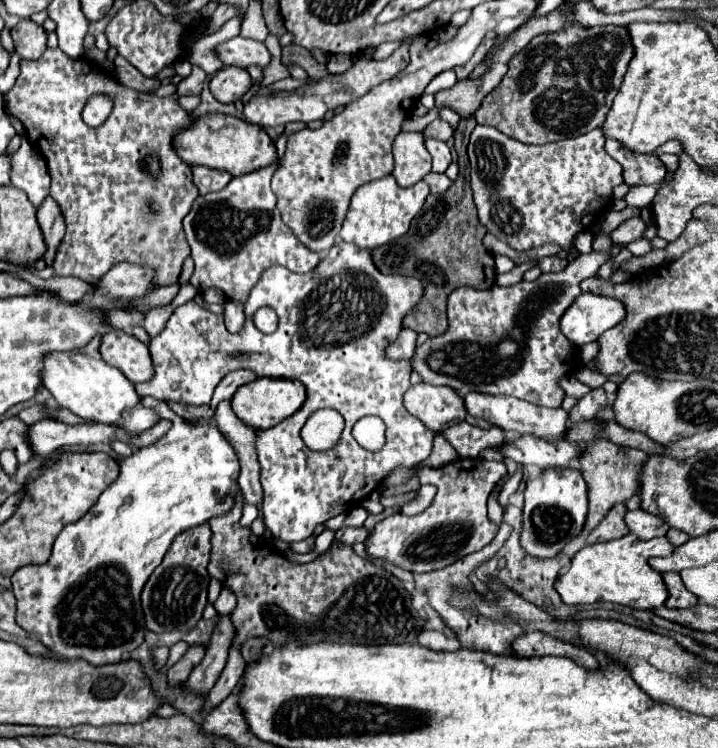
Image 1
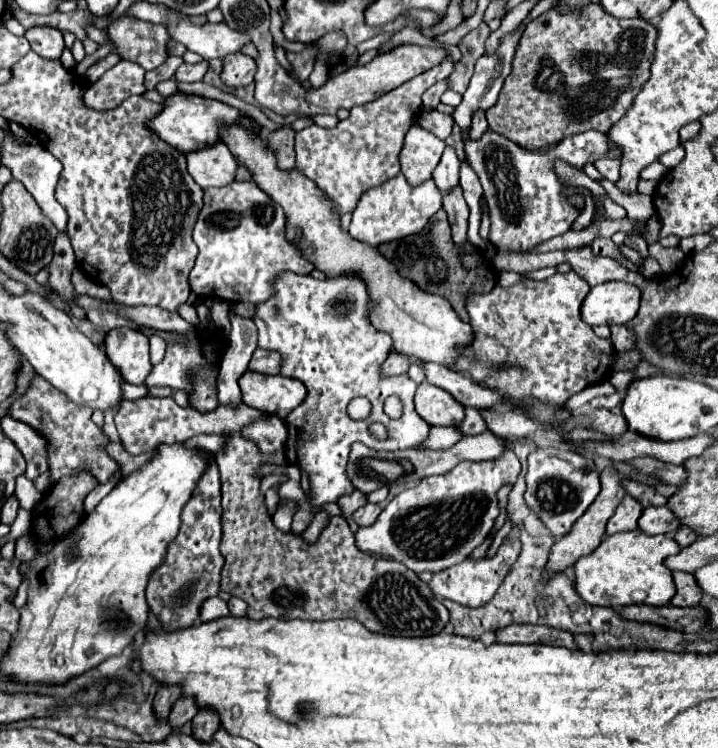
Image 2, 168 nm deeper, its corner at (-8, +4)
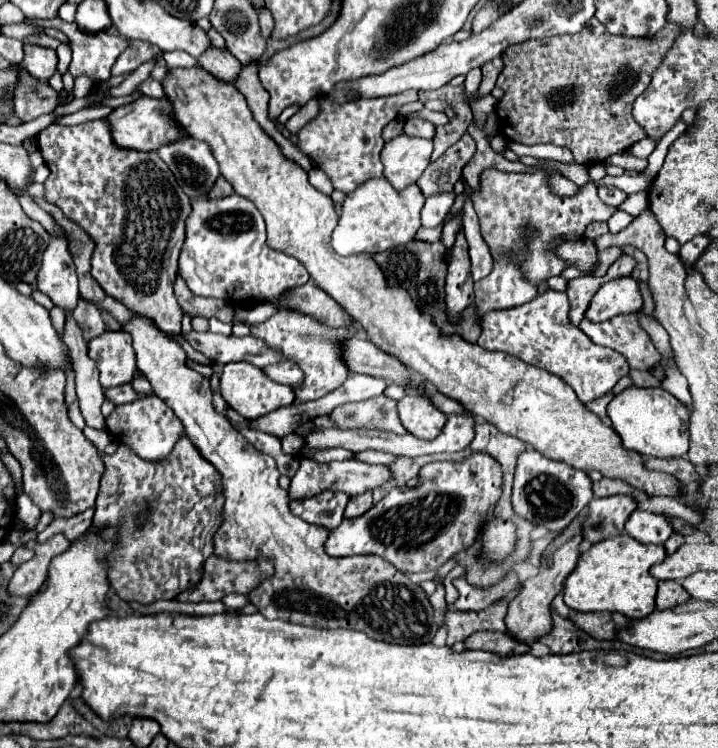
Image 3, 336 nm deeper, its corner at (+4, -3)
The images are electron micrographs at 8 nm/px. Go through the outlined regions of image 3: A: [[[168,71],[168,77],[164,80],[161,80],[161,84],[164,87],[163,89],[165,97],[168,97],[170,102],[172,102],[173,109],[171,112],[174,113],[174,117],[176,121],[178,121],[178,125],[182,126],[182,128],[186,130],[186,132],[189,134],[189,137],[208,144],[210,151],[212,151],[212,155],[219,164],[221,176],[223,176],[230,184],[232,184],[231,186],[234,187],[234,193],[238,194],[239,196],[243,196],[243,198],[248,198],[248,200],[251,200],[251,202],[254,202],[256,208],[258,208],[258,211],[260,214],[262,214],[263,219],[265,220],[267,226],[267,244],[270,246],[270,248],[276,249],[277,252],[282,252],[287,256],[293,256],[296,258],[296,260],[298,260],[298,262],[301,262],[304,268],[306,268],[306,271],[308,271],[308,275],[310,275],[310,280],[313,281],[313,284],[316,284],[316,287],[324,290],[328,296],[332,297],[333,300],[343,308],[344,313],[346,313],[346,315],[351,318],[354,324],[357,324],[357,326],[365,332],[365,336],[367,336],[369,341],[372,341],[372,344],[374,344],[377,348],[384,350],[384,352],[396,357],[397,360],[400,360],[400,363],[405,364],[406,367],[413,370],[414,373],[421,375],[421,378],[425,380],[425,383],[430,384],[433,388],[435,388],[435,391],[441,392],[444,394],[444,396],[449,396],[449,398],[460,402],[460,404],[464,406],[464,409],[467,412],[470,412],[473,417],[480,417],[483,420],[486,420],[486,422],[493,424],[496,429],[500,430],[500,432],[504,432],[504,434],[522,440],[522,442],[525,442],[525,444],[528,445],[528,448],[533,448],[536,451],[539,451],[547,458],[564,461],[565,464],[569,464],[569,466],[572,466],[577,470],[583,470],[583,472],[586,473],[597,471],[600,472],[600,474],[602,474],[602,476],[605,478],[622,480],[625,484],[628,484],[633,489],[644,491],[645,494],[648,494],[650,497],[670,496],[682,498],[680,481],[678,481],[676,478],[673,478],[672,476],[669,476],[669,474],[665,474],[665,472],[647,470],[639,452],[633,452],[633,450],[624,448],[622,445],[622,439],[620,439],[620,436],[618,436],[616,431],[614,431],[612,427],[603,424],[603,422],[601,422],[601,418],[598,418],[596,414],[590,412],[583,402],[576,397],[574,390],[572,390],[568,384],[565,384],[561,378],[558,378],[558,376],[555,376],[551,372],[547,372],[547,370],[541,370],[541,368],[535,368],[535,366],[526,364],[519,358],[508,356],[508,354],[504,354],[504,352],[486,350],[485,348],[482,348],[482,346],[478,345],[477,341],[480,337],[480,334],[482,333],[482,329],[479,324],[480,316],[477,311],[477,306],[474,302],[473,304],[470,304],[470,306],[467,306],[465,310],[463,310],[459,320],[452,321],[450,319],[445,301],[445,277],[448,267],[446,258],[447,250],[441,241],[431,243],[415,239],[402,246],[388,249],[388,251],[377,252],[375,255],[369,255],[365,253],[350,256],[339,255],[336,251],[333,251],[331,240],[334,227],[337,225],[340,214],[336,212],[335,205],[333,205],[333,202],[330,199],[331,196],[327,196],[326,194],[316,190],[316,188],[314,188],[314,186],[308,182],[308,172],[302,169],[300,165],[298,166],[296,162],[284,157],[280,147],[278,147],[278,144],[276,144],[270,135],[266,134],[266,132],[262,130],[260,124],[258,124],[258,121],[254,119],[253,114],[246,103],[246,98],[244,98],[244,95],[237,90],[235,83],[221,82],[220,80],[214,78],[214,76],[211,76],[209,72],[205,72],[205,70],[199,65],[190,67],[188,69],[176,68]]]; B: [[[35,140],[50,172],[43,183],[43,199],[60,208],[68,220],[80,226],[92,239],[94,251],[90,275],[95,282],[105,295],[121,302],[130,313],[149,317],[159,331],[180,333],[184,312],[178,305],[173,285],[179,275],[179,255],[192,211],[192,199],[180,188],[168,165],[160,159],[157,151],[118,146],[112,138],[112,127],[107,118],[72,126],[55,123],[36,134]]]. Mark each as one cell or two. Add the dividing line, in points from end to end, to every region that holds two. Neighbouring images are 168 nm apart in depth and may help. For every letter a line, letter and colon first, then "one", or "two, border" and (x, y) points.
A: two, border (373, 255), (387, 283), (402, 287), (443, 333), (456, 333), (476, 343)
B: one

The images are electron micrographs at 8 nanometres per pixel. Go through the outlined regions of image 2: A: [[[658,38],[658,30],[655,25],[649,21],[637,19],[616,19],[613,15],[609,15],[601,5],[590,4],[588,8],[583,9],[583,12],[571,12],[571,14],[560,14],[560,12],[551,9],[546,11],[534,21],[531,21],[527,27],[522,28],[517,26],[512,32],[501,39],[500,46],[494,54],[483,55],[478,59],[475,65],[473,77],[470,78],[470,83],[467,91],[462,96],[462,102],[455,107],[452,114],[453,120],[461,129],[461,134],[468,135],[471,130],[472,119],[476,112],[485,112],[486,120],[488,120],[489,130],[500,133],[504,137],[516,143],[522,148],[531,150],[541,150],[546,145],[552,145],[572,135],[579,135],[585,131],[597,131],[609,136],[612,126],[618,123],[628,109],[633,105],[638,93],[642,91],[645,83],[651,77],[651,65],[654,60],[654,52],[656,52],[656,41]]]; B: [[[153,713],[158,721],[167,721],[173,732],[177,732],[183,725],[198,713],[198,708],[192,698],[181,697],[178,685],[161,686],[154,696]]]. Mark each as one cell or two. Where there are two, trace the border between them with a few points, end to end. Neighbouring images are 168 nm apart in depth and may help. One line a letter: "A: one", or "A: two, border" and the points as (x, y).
A: two, border (525, 29), (516, 42), (510, 71), (504, 79), (497, 100), (485, 112)
B: two, border (181, 698), (171, 707), (167, 720)

